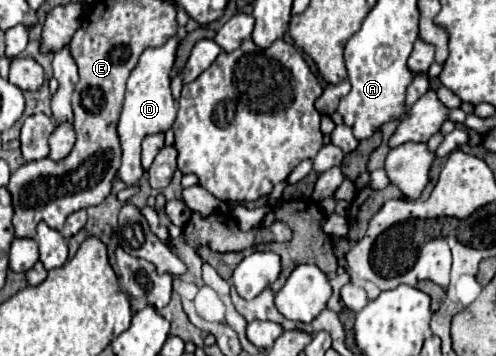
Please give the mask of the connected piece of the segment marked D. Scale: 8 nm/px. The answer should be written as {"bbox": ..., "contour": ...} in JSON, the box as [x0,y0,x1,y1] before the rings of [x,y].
{"bbox":[118,38,178,186],"contour":[[[170,38],[164,46],[158,48],[146,48],[132,70],[124,96],[122,114],[118,118],[118,136],[122,144],[122,166],[120,166],[120,178],[124,184],[134,186],[144,174],[144,168],[140,164],[140,142],[148,134],[166,132],[176,118],[176,102],[170,92],[170,70],[176,58],[178,50],[178,38]]]}

